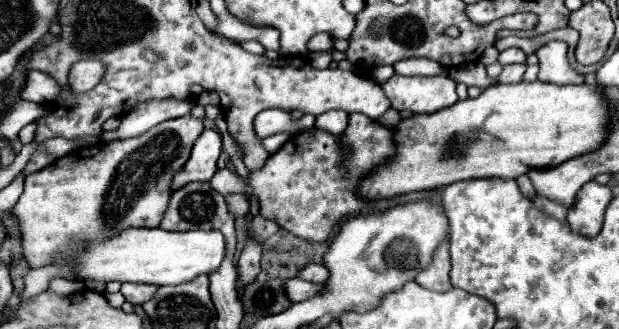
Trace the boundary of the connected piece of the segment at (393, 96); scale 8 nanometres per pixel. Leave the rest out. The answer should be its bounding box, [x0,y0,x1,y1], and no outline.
[382,74,458,114]

